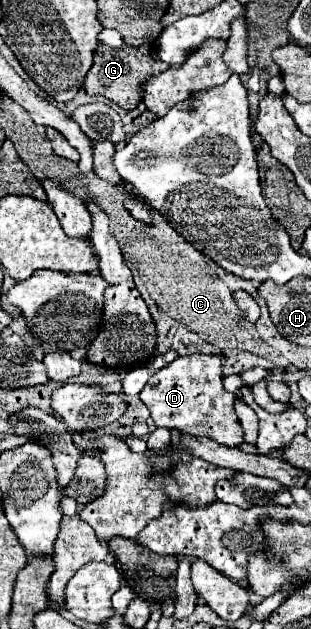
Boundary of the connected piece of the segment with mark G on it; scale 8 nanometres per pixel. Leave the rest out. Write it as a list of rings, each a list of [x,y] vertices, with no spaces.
[[[123,45],[121,49],[101,47],[99,51],[95,51],[93,65],[85,77],[85,91],[87,95],[103,95],[121,109],[135,109],[137,103],[141,101],[139,85],[149,77],[167,69],[169,65],[157,57],[155,45],[141,45],[141,47]]]

